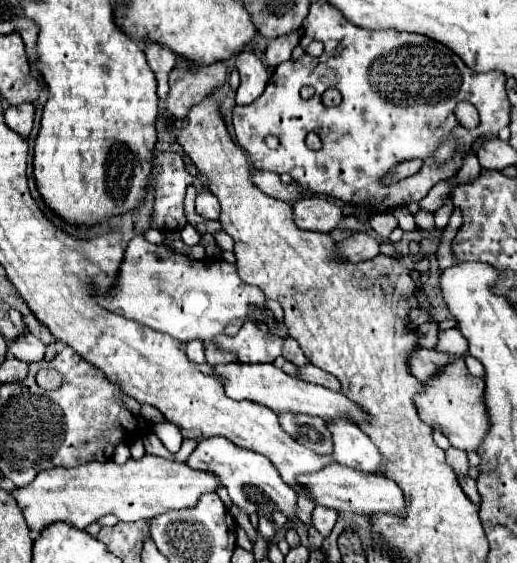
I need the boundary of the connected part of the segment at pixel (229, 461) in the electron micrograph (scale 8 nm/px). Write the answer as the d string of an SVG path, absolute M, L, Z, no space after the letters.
M208 437L198 443L194 453L188 457L186 465L198 471L214 473L222 485L228 489L230 499L234 505L238 505L242 511L258 513L258 515L270 515L274 509L284 511L288 519L296 519L296 491L282 481L278 471L266 457L252 453L248 449L240 449L234 443L230 443L224 437Z

